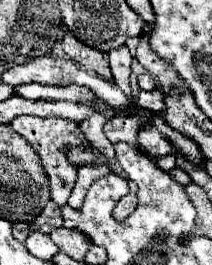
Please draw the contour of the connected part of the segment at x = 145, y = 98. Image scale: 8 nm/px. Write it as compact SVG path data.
M141 90L139 94L139 106L147 108L147 110L153 110L153 112L163 112L165 108L165 102L163 102L163 94L159 90L153 90L153 92L145 92Z

